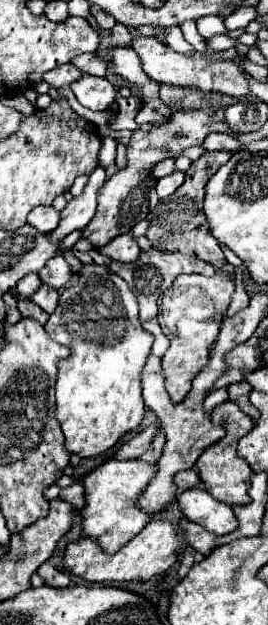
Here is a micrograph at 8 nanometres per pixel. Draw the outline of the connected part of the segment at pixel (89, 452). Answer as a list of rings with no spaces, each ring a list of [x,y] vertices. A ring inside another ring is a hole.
[[[101,265],[81,267],[77,275],[77,283],[67,287],[61,293],[59,307],[55,313],[49,315],[45,331],[53,341],[69,347],[71,351],[71,355],[57,365],[59,373],[57,373],[57,387],[55,387],[55,397],[57,397],[55,413],[61,431],[65,435],[67,451],[79,457],[97,457],[109,451],[111,447],[115,447],[125,433],[137,429],[143,421],[145,405],[141,397],[139,377],[147,361],[147,355],[151,353],[153,335],[147,335],[141,327],[137,297],[131,293],[129,285]]]

